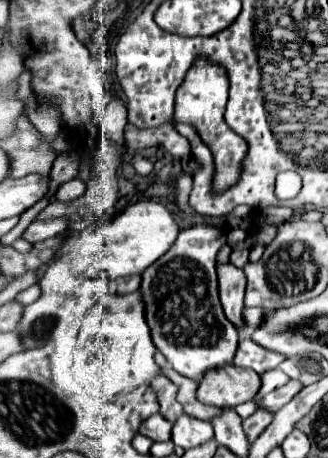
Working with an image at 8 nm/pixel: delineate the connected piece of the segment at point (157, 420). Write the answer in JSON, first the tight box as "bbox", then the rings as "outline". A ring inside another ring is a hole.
{"bbox":[140,413,172,441],"outline":[[[160,413],[146,419],[140,427],[140,433],[154,439],[154,441],[168,441],[170,431],[172,431],[172,423],[168,423],[168,419],[164,419]]]}

